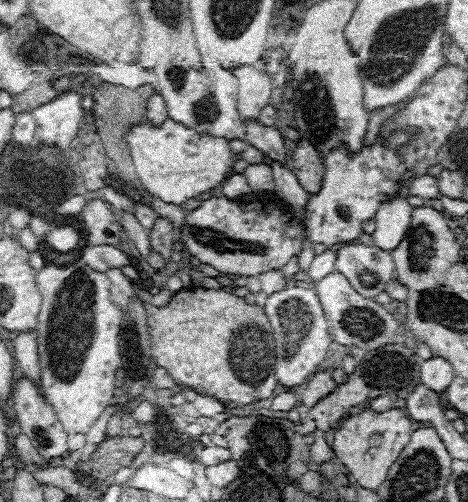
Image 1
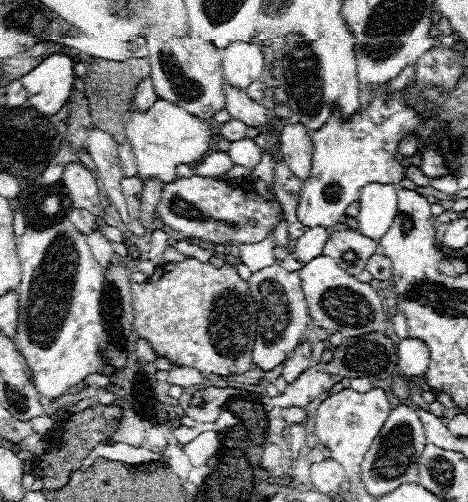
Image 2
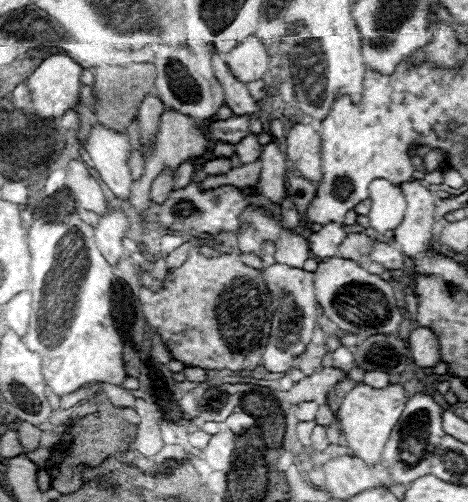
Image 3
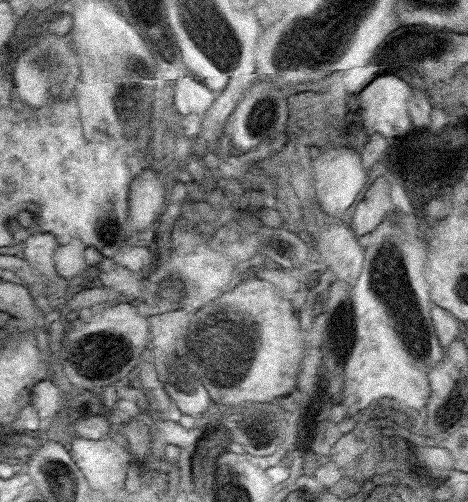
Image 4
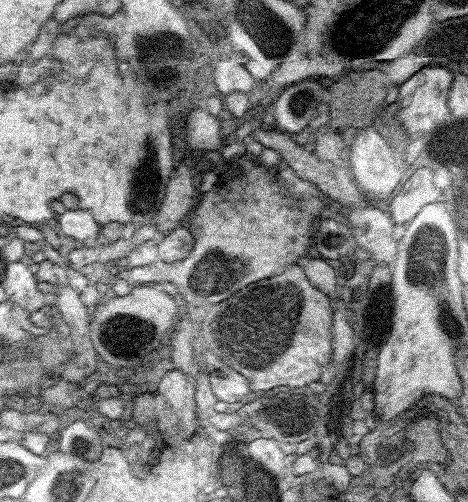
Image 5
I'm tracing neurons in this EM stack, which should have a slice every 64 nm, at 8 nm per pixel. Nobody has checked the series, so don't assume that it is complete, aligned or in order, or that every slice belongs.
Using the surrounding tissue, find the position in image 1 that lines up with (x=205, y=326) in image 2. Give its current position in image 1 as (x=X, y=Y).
(x=225, y=350)

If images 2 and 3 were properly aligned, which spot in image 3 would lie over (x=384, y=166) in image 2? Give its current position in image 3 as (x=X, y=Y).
(x=390, y=161)

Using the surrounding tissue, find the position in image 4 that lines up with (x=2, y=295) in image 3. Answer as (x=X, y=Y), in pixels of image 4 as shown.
(x=461, y=310)

